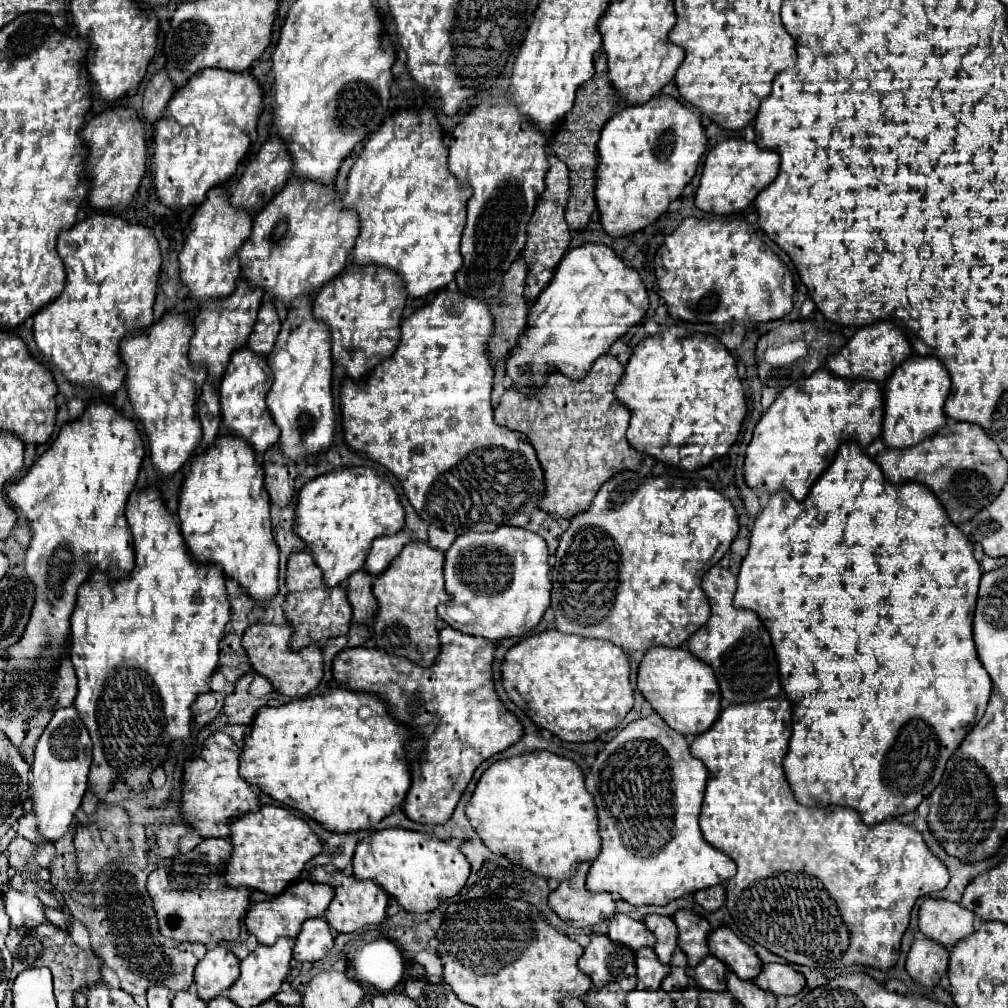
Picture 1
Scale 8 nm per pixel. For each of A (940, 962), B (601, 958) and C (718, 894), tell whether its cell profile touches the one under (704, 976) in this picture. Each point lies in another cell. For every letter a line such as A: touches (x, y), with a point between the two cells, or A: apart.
A: apart
B: apart
C: apart

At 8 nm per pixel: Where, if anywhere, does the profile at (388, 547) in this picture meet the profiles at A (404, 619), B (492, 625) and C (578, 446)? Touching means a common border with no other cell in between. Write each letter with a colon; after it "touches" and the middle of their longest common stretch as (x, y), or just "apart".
A: touches (392, 560)
B: apart
C: apart

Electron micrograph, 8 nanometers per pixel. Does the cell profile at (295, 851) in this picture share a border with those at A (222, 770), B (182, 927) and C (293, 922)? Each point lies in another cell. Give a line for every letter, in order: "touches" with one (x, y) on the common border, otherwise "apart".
A: touches (239, 816)
B: touches (227, 868)
C: touches (285, 890)

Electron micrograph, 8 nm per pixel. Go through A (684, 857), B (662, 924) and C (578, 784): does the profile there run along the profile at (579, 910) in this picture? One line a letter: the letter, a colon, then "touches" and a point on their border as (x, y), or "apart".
A: touches (592, 891)
B: apart
C: touches (576, 870)

